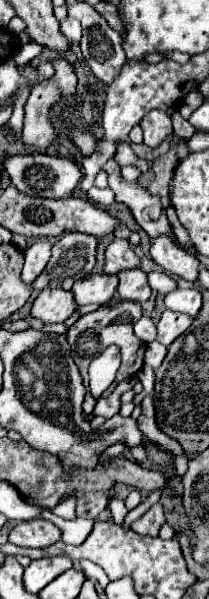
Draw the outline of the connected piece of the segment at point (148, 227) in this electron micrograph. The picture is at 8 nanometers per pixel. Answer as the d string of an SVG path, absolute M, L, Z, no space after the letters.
M109 158L101 170L109 176L109 188L115 192L115 200L131 210L133 218L151 240L155 240L155 236L169 236L177 246L181 246L171 230L163 204L157 196L149 194L137 182L125 182L121 178L121 166L115 162L115 158Z

